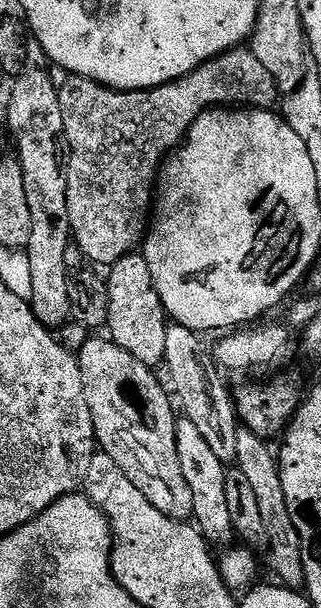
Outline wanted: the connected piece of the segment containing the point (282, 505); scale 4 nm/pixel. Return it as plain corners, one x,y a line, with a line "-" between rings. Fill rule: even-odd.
240,427
238,429
238,453
235,468
242,471
250,479
254,487
255,498
258,499
259,512
268,529
267,552
272,552
272,569
277,573
279,584
297,591
304,589
304,560
302,559
302,543
298,531
294,527
294,519
290,519
290,507
286,507
286,491
282,491
280,463
274,449
263,437
254,435
254,431

